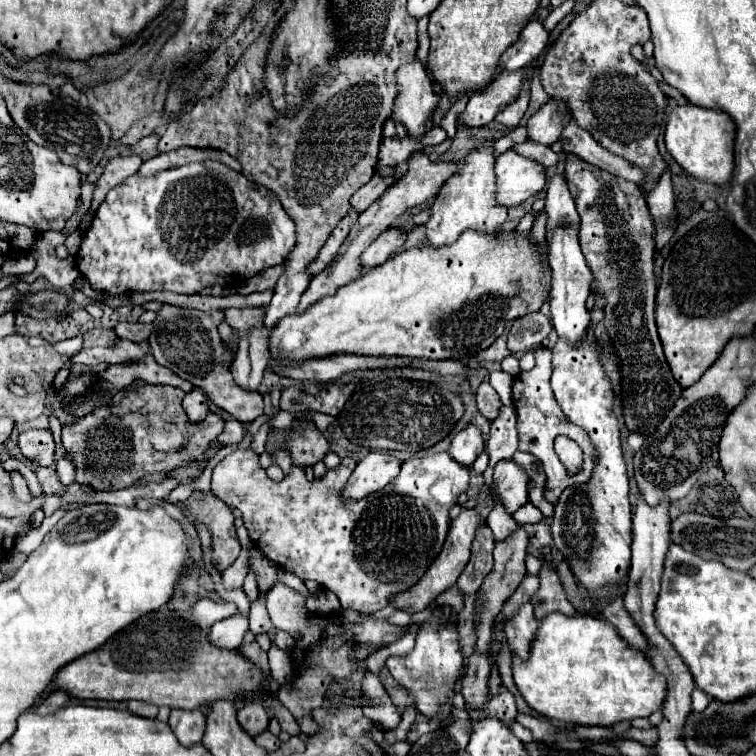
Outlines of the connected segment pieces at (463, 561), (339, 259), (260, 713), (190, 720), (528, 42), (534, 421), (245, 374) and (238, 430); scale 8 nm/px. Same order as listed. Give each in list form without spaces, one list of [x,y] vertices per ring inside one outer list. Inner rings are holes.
[[[465,508],[461,510],[461,514],[451,522],[451,528],[449,528],[449,534],[447,534],[447,540],[443,544],[443,550],[441,554],[433,560],[431,568],[427,568],[425,576],[419,580],[419,584],[411,586],[407,592],[401,592],[399,596],[391,596],[389,604],[393,604],[395,608],[399,610],[405,610],[405,612],[421,612],[425,610],[441,592],[445,592],[449,586],[453,586],[459,578],[459,574],[463,572],[463,568],[467,566],[469,562],[469,556],[471,556],[471,542],[475,538],[475,530],[477,526],[483,524],[483,518],[477,514],[477,510],[473,508]]]
[[[421,150],[415,152],[407,162],[409,164],[409,172],[403,180],[399,180],[399,184],[391,186],[377,202],[373,202],[361,216],[359,220],[355,222],[355,226],[351,228],[349,236],[345,238],[345,242],[341,244],[335,260],[317,276],[313,276],[309,288],[305,290],[305,294],[302,294],[298,311],[304,312],[311,304],[315,304],[315,300],[321,300],[323,296],[333,296],[337,292],[337,288],[341,288],[343,284],[349,284],[351,280],[357,280],[361,274],[363,274],[363,266],[359,264],[359,256],[363,254],[363,250],[383,232],[387,230],[389,226],[393,226],[393,222],[407,210],[407,208],[413,208],[413,206],[419,206],[419,204],[425,204],[427,200],[433,200],[439,192],[439,188],[445,184],[445,180],[457,171],[460,165],[460,161],[457,162],[431,162]]]
[[[247,702],[239,712],[237,712],[237,722],[249,736],[259,736],[261,732],[267,730],[269,724],[269,714],[263,706],[263,702]]]
[[[171,710],[167,724],[185,748],[199,744],[205,732],[205,716],[201,710]]]
[[[531,20],[521,32],[519,40],[501,56],[497,72],[515,72],[515,68],[523,68],[529,60],[537,58],[547,46],[549,32],[543,28],[539,20]]]
[[[535,348],[535,358],[537,364],[533,370],[529,372],[521,372],[515,376],[513,380],[513,406],[517,410],[517,432],[519,432],[519,450],[521,452],[529,452],[535,458],[541,460],[543,470],[545,470],[545,498],[551,504],[557,504],[561,492],[573,484],[585,484],[587,476],[591,476],[591,472],[595,470],[595,448],[591,448],[591,440],[587,440],[587,434],[581,432],[579,426],[571,424],[567,420],[567,416],[563,416],[563,410],[559,408],[549,378],[551,378],[551,350],[549,348]],[[557,436],[567,436],[571,440],[575,440],[583,454],[585,454],[585,466],[577,476],[569,476],[561,464],[561,460],[557,458],[555,450],[553,450],[553,440]]]
[[[259,306],[259,308],[225,308],[223,310],[225,314],[225,322],[239,332],[239,352],[235,356],[235,362],[233,362],[233,378],[239,386],[243,386],[245,390],[257,390],[259,388],[259,382],[261,382],[261,376],[267,368],[267,330],[263,326],[263,316],[265,316],[265,308]]]
[[[211,406],[211,410],[213,410],[215,414],[219,414],[219,416],[223,418],[223,422],[225,422],[225,430],[217,436],[217,440],[215,440],[213,444],[215,444],[215,446],[239,444],[239,442],[243,440],[243,426],[241,426],[231,414],[227,414],[225,410],[221,410],[221,408],[217,408],[217,406]]]

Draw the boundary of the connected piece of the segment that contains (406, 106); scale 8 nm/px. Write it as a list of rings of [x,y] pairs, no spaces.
[[[413,60],[399,68],[397,72],[399,84],[399,100],[395,102],[395,110],[391,120],[403,122],[409,136],[419,138],[425,132],[425,120],[437,106],[437,96],[431,90],[431,80],[419,60]]]

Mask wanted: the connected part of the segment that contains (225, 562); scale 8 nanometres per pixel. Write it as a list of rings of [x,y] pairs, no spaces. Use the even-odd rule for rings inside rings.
[[[199,491],[192,494],[193,499],[187,499],[183,504],[190,508],[191,516],[209,528],[213,546],[211,562],[219,572],[223,572],[225,568],[229,568],[235,562],[235,558],[241,552],[235,524],[233,524],[233,520],[235,520],[233,512],[213,492]],[[206,504],[211,506],[210,515]]]

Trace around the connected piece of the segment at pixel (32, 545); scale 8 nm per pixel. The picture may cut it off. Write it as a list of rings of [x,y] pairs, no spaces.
[[[59,510],[59,512],[55,512],[53,516],[49,516],[49,518],[45,518],[43,522],[41,522],[41,526],[39,528],[31,528],[19,542],[17,542],[17,546],[15,546],[15,552],[19,552],[19,554],[25,554],[25,556],[29,556],[31,552],[35,552],[37,550],[37,546],[43,542],[43,536],[55,526],[55,522],[57,522],[57,518],[61,518],[63,514],[65,514],[67,510]]]

